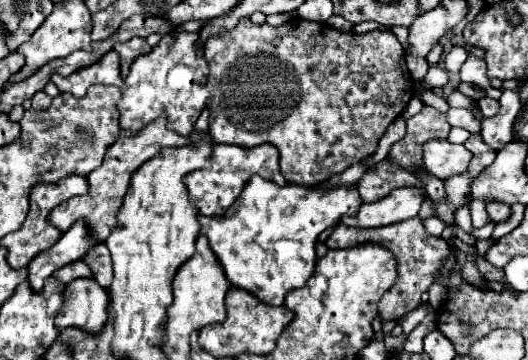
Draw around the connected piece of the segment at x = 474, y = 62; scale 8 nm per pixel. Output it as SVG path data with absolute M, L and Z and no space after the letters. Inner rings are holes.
M473 55L465 61L459 72L462 82L478 85L486 92L487 96L499 100L502 91L491 86L486 74L487 66L484 60Z

